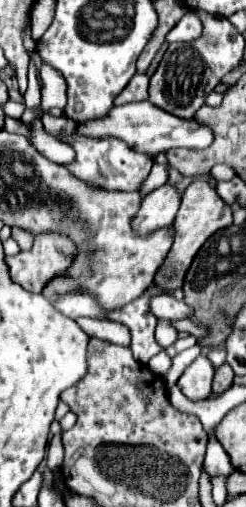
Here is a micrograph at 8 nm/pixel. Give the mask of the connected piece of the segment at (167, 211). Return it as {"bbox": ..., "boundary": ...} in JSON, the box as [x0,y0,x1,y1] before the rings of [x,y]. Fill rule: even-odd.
{"bbox":[133,185,181,233],"boundary":[[[163,185],[149,195],[145,195],[143,205],[133,219],[133,227],[139,233],[151,233],[159,227],[167,227],[173,223],[175,213],[181,205],[181,193],[175,185]]]}

